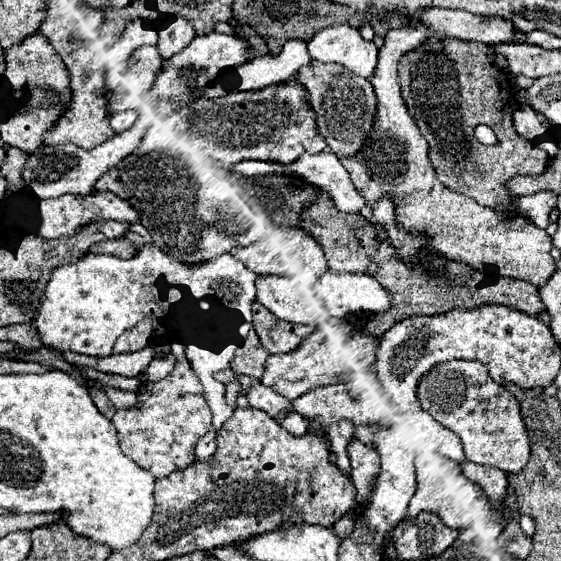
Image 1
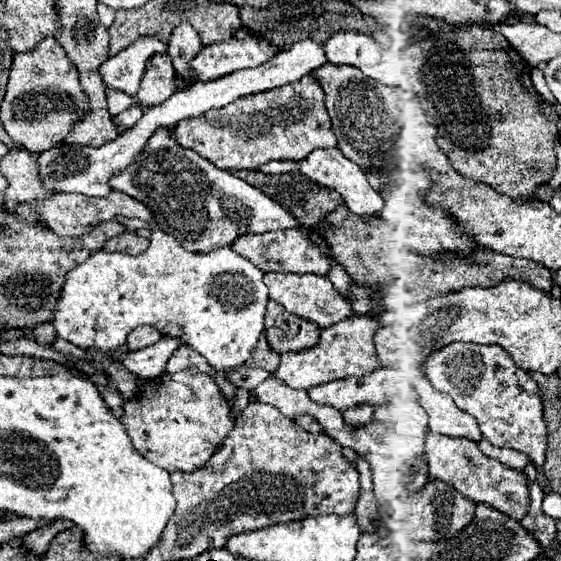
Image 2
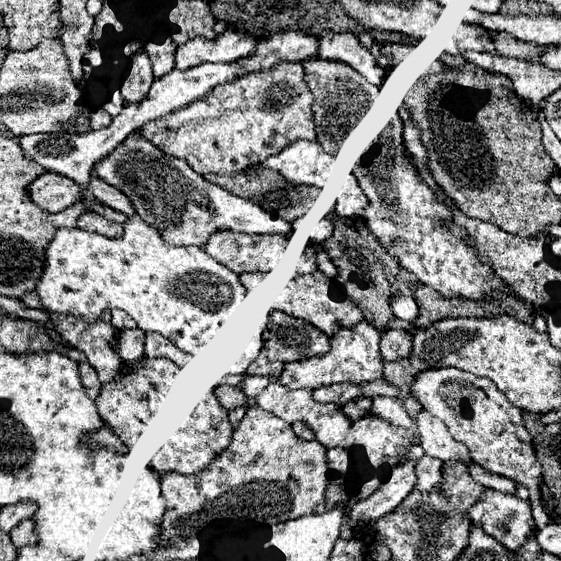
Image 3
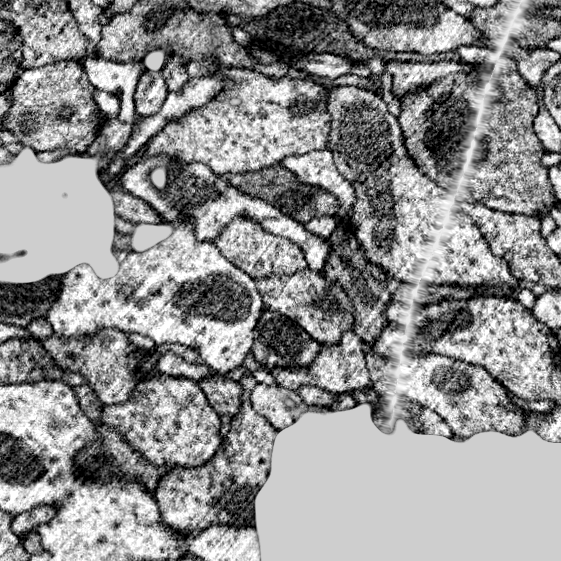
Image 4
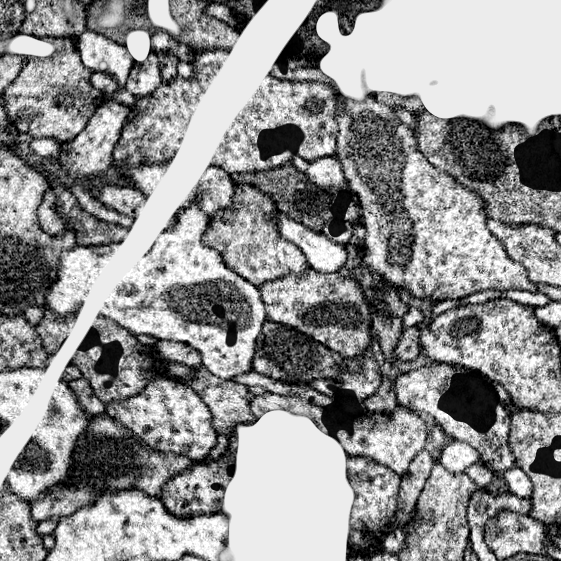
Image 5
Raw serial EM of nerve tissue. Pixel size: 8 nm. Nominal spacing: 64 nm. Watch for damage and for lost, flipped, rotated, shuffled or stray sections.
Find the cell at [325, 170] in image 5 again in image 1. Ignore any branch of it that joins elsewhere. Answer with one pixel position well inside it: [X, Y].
[325, 171]

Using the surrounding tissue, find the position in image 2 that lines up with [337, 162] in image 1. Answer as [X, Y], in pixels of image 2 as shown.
[350, 162]

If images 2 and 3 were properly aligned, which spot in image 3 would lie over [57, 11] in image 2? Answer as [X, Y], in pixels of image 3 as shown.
[49, 8]

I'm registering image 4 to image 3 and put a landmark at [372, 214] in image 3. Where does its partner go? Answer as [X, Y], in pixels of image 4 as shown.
[363, 214]

